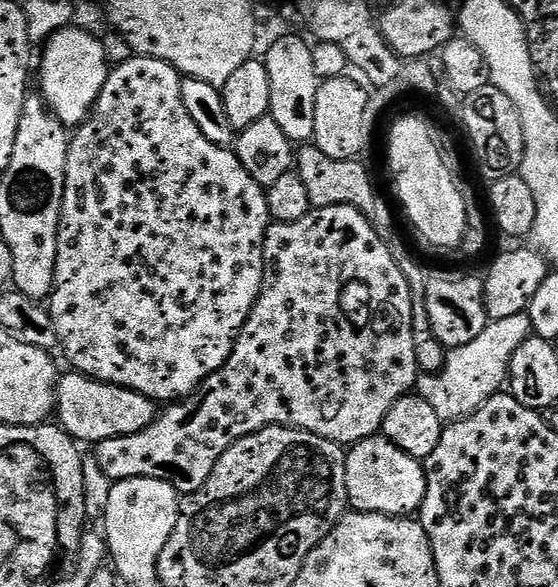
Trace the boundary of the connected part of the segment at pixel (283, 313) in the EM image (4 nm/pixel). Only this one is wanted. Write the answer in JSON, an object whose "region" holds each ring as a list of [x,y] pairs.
{"region":[[[320,206],[311,209],[308,216],[295,222],[274,222],[267,226],[264,240],[264,280],[260,288],[260,296],[224,368],[208,376],[208,380],[201,382],[193,394],[167,405],[154,422],[148,424],[146,430],[128,436],[116,436],[97,443],[98,466],[102,469],[103,476],[110,478],[111,483],[133,478],[164,480],[176,487],[179,495],[185,496],[204,488],[204,480],[212,476],[212,468],[216,468],[216,460],[220,460],[220,456],[224,456],[224,452],[228,452],[228,448],[232,448],[236,440],[260,432],[269,426],[292,426],[295,430],[307,430],[324,440],[337,442],[343,448],[349,448],[356,442],[364,441],[365,438],[375,437],[381,431],[384,416],[388,416],[388,408],[392,408],[396,400],[400,400],[415,389],[419,373],[416,364],[416,344],[412,340],[412,296],[408,292],[408,280],[404,272],[400,272],[396,260],[392,260],[392,252],[388,252],[386,241],[374,229],[373,222],[365,218],[362,211],[354,206]]]}

